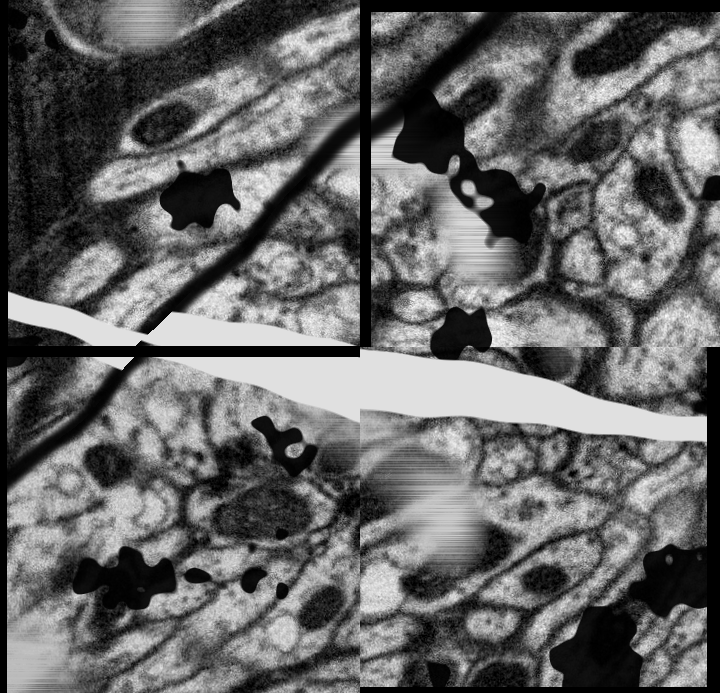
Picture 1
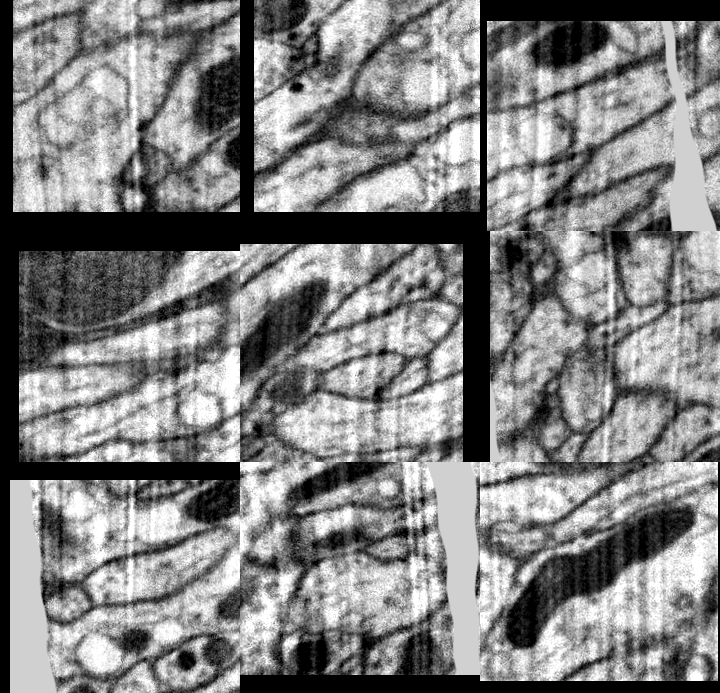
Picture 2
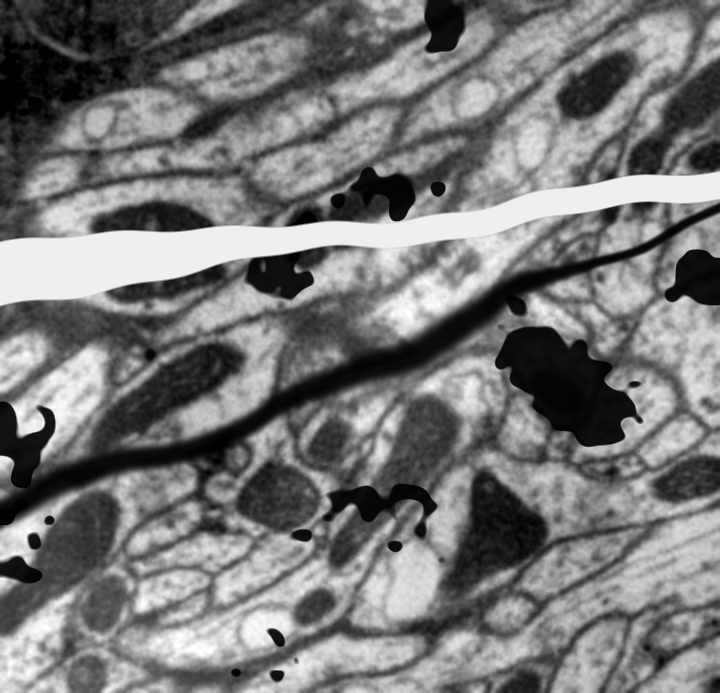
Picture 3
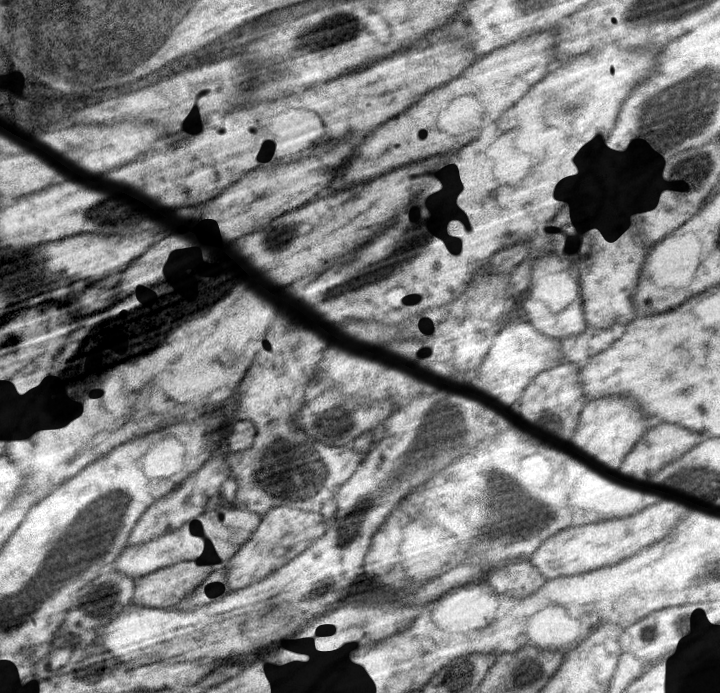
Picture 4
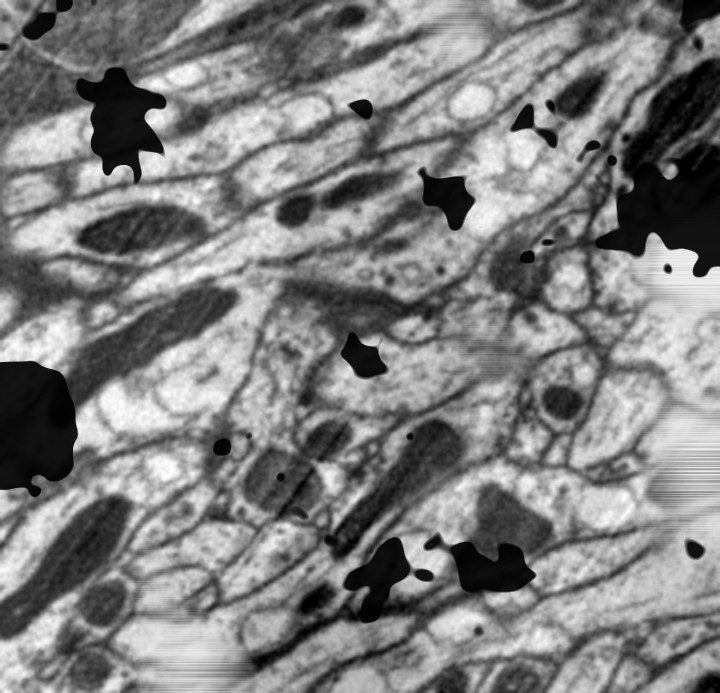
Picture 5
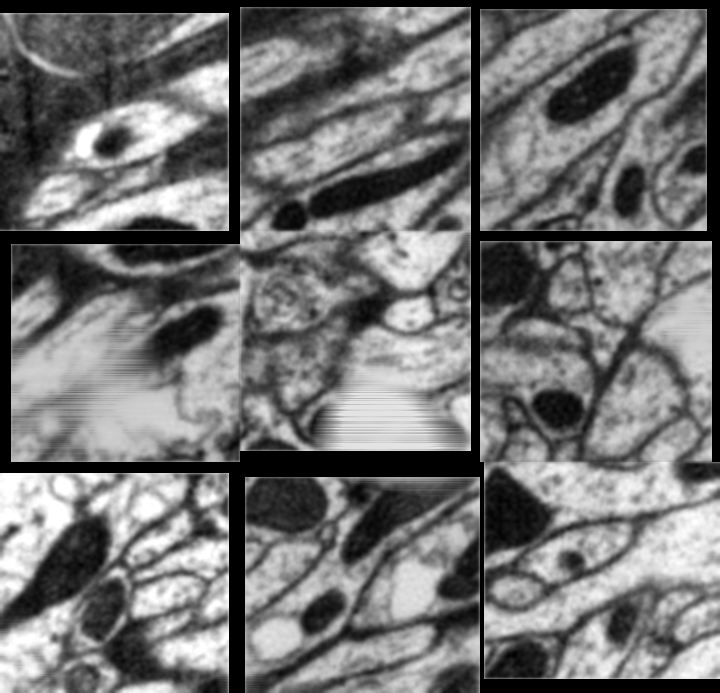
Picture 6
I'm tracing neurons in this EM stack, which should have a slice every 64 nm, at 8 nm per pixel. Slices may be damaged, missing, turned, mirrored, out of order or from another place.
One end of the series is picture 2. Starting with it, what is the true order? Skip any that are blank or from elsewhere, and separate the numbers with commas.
2, 4, 5, 3, 6, 1

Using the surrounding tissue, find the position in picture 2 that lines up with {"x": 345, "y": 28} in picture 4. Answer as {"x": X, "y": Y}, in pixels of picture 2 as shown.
{"x": 594, "y": 37}

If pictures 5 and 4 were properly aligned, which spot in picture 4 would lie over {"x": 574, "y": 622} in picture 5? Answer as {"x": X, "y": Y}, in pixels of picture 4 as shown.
{"x": 581, "y": 609}

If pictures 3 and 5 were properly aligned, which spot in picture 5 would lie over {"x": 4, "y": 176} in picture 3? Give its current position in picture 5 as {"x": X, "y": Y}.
{"x": 1, "y": 187}

